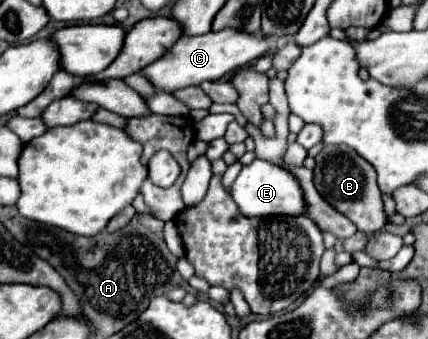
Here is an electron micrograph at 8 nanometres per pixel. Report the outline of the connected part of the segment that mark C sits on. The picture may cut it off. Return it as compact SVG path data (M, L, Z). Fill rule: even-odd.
M222 29L218 33L210 31L198 37L180 37L160 59L146 65L140 71L140 75L144 75L154 85L156 91L174 93L190 85L200 85L202 81L216 81L226 73L250 65L254 59L266 55L268 51L270 51L270 41L262 35L256 37L234 29Z

